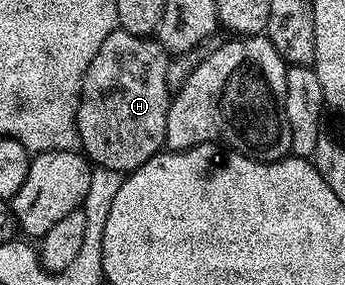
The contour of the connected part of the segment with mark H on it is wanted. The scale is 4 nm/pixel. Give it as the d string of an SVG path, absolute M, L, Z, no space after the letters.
M121 27L113 29L108 39L100 43L100 51L96 51L92 63L88 63L78 104L80 149L95 166L108 167L112 171L129 175L144 163L148 163L148 159L163 152L172 100L172 90L165 77L169 61L168 50L153 36L141 37Z

